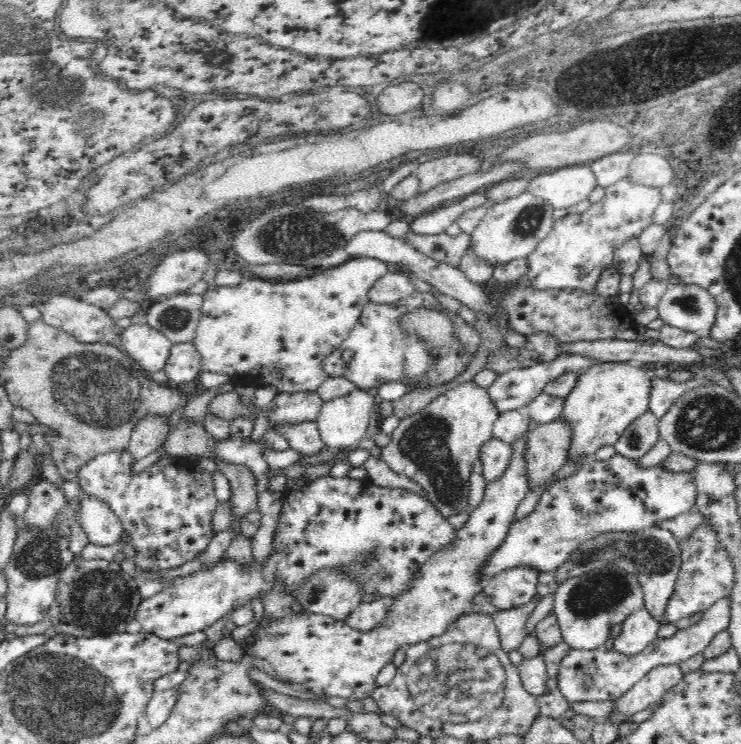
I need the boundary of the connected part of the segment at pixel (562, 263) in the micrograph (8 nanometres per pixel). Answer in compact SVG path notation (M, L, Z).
M624 178L607 186L605 196L601 202L591 204L587 212L583 214L568 214L554 222L552 232L542 240L532 254L528 255L528 279L533 288L538 290L546 289L582 289L588 293L596 293L597 286L602 272L614 264L614 252L626 244L632 238L639 238L644 232L645 226L652 225L652 215L663 202L660 188L644 186L643 184L632 183Z

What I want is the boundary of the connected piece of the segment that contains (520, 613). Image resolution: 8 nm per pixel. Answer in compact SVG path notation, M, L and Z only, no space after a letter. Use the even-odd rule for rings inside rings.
M536 594L528 604L513 609L499 610L493 615L494 624L499 632L501 647L507 653L518 649L524 638L530 633L526 630L525 622L540 599L541 596Z

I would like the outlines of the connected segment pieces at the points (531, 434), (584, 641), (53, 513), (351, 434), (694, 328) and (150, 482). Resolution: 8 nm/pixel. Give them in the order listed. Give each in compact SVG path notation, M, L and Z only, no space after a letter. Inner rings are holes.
M558 417L555 421L537 425L528 431L524 450L524 467L528 473L531 489L550 481L568 460L568 450L572 442L572 427L568 419Z
M608 566L565 580L555 592L553 611L563 641L573 649L596 650L610 646L611 626L644 607L644 593L638 579L621 568Z
M39 478L28 490L30 506L23 515L24 527L22 531L30 527L43 529L54 522L54 518L66 509L66 496L60 485L50 482L45 478Z
M357 388L349 395L325 402L316 420L325 446L329 448L356 447L362 438L366 438L370 413L373 412L374 404L377 400L366 390L363 391Z
M679 283L667 287L657 309L666 324L702 335L713 328L717 304L706 288Z
M129 449L105 452L88 461L84 468L78 471L78 483L83 493L108 500L108 506L120 518L125 532L131 537L135 548L133 562L140 570L162 572L170 568L178 568L186 563L193 563L198 554L211 549L213 536L212 516L220 503L214 493L212 473L202 469L196 458L162 457L139 474L132 473L134 457Z

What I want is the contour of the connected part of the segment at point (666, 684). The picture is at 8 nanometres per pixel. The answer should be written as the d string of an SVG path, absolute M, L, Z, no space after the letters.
M667 664L652 668L643 679L628 692L618 698L614 713L606 718L606 721L624 724L625 719L636 713L648 709L662 700L662 695L668 694L668 690L676 688L676 684L682 682L682 673L679 664Z

